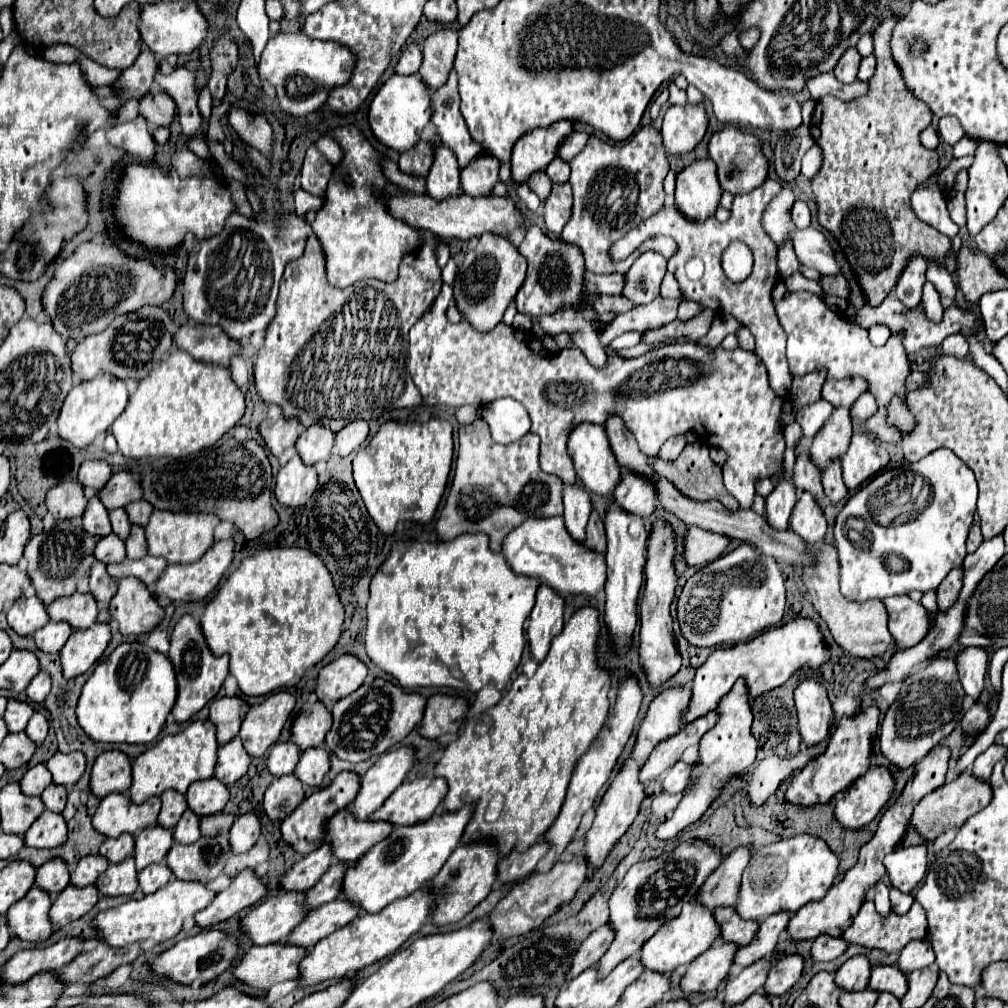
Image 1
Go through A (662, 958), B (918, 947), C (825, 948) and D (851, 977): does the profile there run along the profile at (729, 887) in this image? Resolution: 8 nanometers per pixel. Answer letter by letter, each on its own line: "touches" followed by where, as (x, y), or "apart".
A: touches (702, 905)
B: apart
C: apart
D: apart

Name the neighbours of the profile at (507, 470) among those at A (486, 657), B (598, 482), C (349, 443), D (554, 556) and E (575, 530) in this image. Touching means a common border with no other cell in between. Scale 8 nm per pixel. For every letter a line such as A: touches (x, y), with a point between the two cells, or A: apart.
A: touches (471, 533)
B: apart
C: apart
D: touches (523, 522)
E: touches (562, 500)

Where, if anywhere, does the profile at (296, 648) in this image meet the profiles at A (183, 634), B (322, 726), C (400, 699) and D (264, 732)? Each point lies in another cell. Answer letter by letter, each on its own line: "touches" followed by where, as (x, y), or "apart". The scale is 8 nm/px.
A: touches (208, 647)
B: apart
C: apart
D: touches (280, 690)

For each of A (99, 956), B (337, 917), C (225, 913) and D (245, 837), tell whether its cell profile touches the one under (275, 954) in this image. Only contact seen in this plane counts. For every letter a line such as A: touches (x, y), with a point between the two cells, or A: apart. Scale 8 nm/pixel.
A: apart
B: touches (294, 946)
C: apart
D: apart

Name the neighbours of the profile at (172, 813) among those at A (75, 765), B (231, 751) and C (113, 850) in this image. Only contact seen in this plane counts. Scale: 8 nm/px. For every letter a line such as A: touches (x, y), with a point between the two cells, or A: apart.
A: apart
B: apart
C: apart

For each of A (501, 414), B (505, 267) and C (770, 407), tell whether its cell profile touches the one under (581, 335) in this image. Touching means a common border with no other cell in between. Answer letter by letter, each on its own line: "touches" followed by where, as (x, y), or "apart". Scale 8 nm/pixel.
A: apart
B: apart
C: touches (588, 359)

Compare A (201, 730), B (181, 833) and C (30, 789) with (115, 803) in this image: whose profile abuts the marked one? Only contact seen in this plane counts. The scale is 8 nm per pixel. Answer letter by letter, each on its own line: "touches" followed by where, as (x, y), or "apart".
A: touches (141, 802)
B: apart
C: apart

